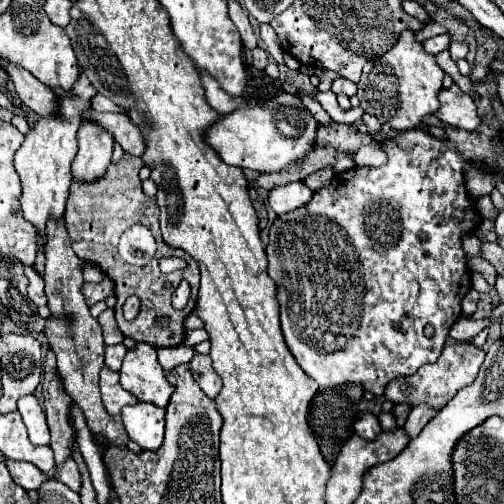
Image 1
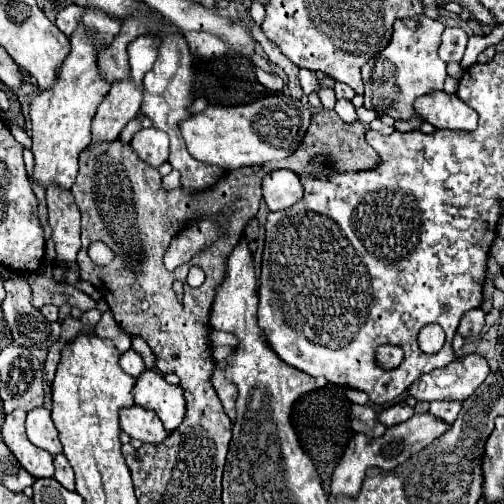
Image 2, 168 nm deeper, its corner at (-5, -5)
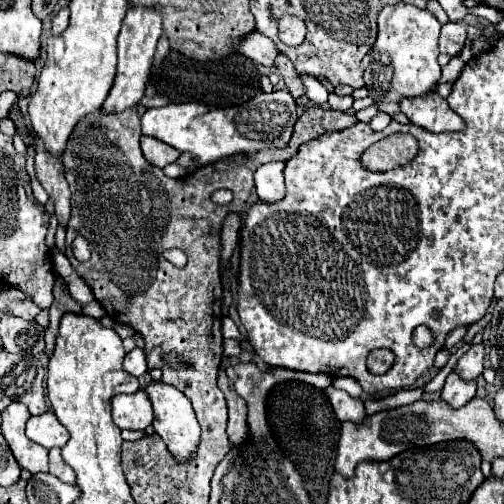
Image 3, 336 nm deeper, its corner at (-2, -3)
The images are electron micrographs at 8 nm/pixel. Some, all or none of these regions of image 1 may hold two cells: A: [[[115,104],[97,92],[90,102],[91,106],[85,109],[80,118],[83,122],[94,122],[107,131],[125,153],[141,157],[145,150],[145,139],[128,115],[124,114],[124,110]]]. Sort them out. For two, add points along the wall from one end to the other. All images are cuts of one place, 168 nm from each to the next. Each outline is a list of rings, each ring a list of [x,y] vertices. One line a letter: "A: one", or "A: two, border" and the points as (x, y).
A: two, border (90, 107), (101, 112), (114, 111), (123, 113)

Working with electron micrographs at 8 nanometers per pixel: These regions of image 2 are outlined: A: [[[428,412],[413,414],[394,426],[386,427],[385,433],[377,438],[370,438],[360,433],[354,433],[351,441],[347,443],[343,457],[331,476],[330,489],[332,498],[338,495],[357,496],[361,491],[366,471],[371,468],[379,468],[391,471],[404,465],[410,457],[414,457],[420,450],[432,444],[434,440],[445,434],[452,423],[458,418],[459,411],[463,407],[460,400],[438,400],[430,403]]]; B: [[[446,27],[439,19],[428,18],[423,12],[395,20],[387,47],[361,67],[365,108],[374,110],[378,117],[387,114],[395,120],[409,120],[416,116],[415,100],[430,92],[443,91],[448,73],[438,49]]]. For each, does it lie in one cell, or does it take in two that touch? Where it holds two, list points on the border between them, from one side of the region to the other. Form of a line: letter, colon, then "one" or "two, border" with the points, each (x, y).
A: two, border (428, 412), (440, 418), (451, 423)
B: one

